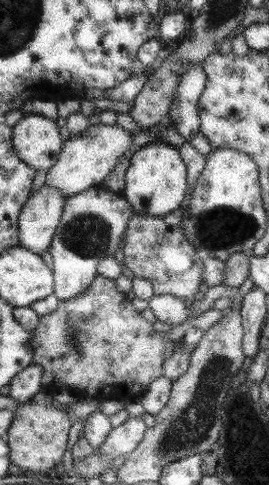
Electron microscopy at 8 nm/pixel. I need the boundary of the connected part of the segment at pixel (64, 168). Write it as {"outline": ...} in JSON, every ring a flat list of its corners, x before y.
{"outline":[[119,125,91,126,83,134,68,138,60,159,47,172,45,183,64,191,66,197,77,195,90,187,99,186,113,173,120,159,131,149,133,142,133,131,126,131]]}

